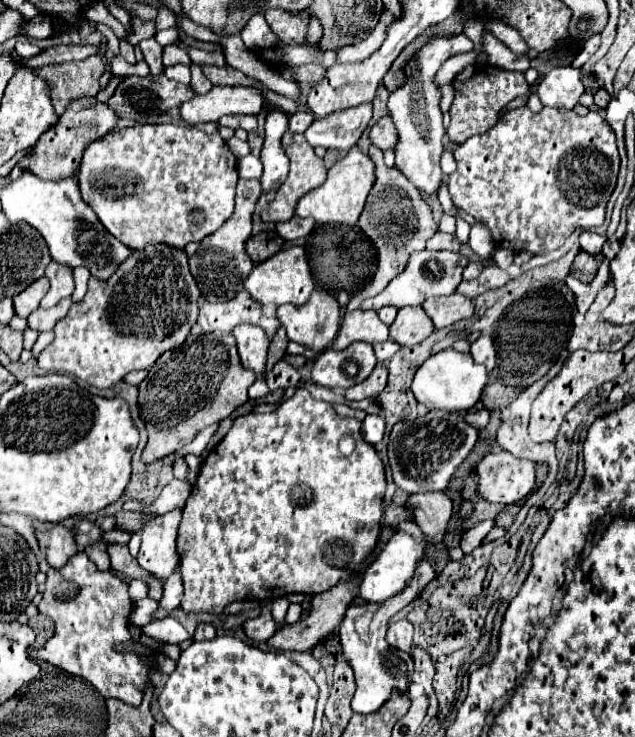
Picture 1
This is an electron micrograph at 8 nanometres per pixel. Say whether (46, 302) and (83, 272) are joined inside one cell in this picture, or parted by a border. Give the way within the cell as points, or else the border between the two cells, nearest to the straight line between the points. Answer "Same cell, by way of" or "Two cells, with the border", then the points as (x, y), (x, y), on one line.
Two cells, with the border (71, 296), (73, 294), (73, 291), (75, 290), (75, 282), (73, 275), (74, 268)

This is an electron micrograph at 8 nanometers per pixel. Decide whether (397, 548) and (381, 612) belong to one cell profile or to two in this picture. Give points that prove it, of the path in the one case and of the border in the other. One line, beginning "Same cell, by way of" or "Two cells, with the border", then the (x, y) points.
Two cells, with the border (367, 603), (380, 603), (402, 592), (406, 582), (411, 579), (416, 571), (419, 561), (424, 558)

